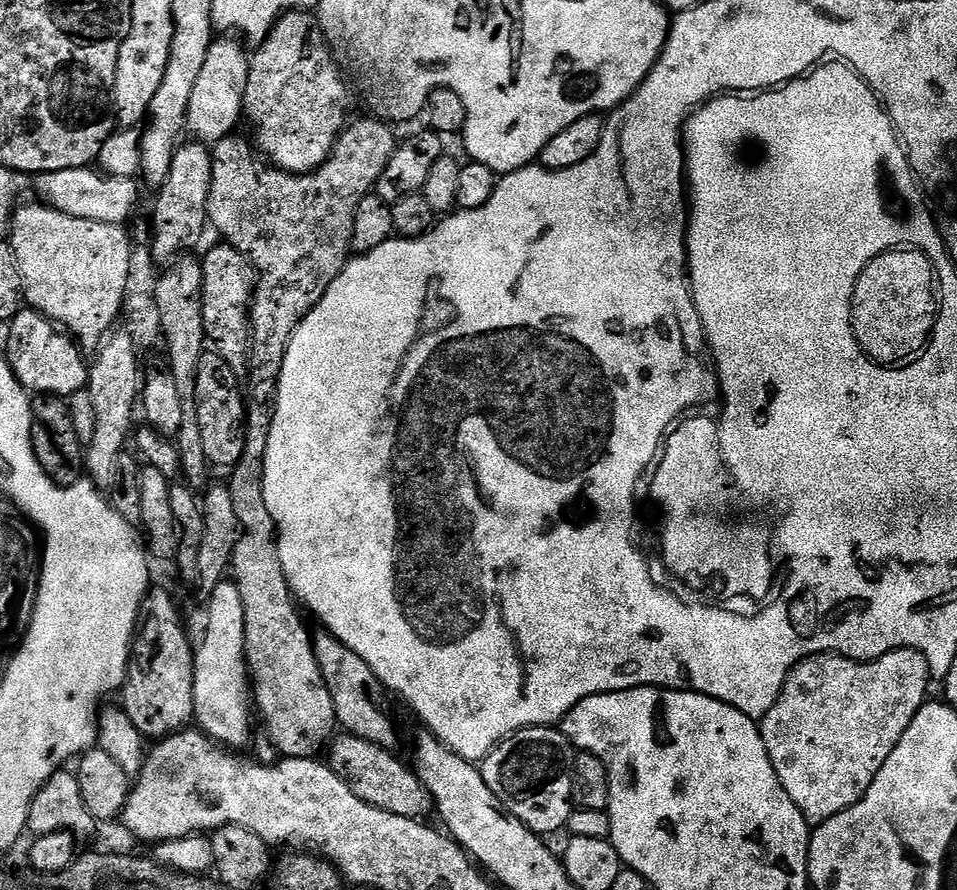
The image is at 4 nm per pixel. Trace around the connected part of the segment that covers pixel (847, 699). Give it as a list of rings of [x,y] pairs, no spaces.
[[[896,648],[877,660],[817,654],[799,660],[788,671],[774,706],[762,721],[762,731],[780,785],[809,821],[823,822],[860,801],[918,710],[929,699],[928,680],[926,658],[913,648]]]

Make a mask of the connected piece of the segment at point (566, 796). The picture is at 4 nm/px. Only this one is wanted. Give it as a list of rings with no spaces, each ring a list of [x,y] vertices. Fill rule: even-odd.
[[[559,727],[522,728],[485,756],[480,773],[507,811],[537,834],[556,832],[567,825],[574,811],[574,745]]]

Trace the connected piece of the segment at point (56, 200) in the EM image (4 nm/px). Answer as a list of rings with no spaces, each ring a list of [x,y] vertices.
[[[95,167],[41,172],[35,177],[32,188],[39,199],[50,208],[57,208],[62,214],[82,218],[90,222],[127,225],[136,203],[140,200],[141,185],[131,176],[106,176]]]

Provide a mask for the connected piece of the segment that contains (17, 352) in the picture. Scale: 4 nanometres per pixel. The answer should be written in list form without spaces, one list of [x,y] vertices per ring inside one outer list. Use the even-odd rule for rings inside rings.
[[[22,310],[7,328],[8,364],[16,375],[16,381],[29,393],[45,392],[48,396],[71,398],[87,385],[90,368],[84,365],[85,353],[69,333],[53,324],[47,316]]]

